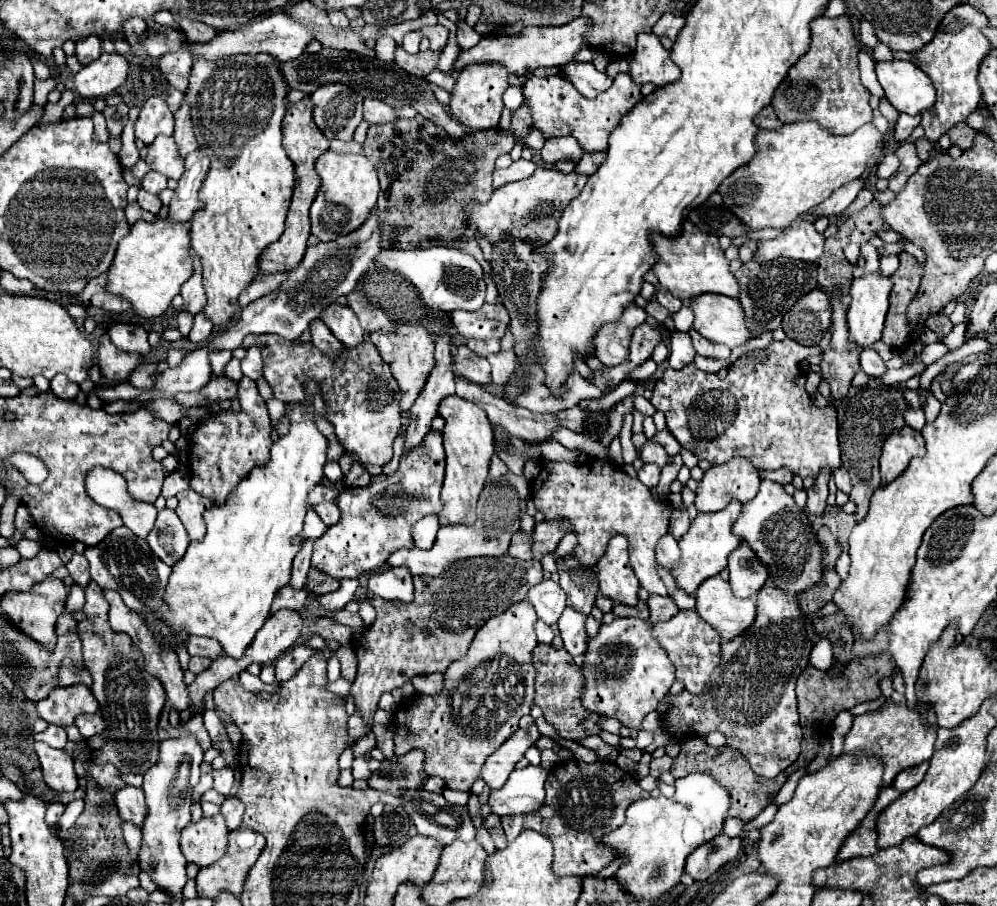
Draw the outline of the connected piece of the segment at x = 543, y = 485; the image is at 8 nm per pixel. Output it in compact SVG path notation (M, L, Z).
M589 459L577 467L573 463L543 463L539 477L531 481L531 495L537 509L545 513L545 519L565 515L571 521L579 539L573 553L585 567L593 567L605 553L607 541L623 533L629 539L631 567L641 587L655 595L667 595L665 583L657 573L655 545L667 535L673 509L667 501L657 501L637 477L629 477L613 463L599 459Z

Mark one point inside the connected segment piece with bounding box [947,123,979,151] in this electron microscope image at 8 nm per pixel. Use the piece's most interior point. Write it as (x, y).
(962, 135)

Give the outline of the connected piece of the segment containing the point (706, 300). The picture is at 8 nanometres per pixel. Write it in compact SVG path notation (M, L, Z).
M705 293L689 305L695 313L693 329L711 343L721 343L735 349L753 339L745 325L745 311L741 311L741 303L737 299Z

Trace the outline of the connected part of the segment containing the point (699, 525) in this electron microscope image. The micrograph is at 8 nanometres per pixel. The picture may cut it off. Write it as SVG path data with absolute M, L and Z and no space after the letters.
M731 501L725 509L721 509L717 513L699 513L691 521L689 531L679 539L679 549L681 549L679 567L671 571L671 575L677 581L677 587L681 587L693 595L697 591L697 585L701 585L701 581L705 581L707 577L719 575L727 567L727 555L741 545L741 537L733 535L733 531L731 531L733 523L741 515L741 509L743 507L739 501Z

